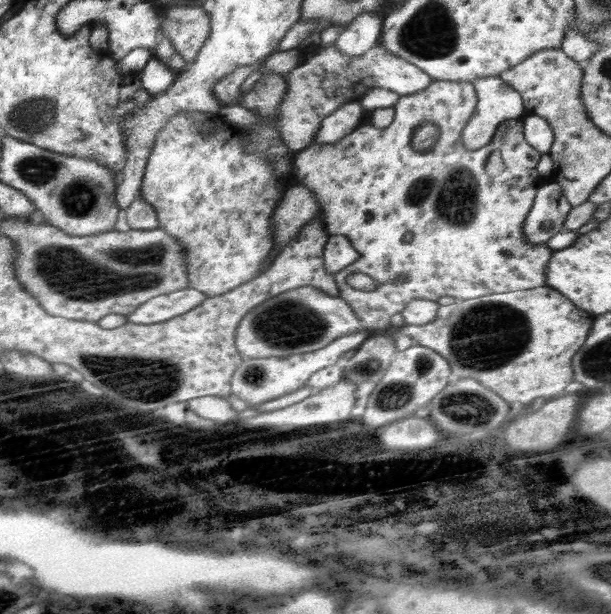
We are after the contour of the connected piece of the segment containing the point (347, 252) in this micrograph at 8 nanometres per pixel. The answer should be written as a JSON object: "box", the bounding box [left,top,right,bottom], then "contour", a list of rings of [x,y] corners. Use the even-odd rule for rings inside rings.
{"box":[323,235,359,276],"contour":[[[330,235],[323,251],[323,264],[325,270],[335,276],[341,269],[354,263],[358,256],[359,253],[346,236]]]}

